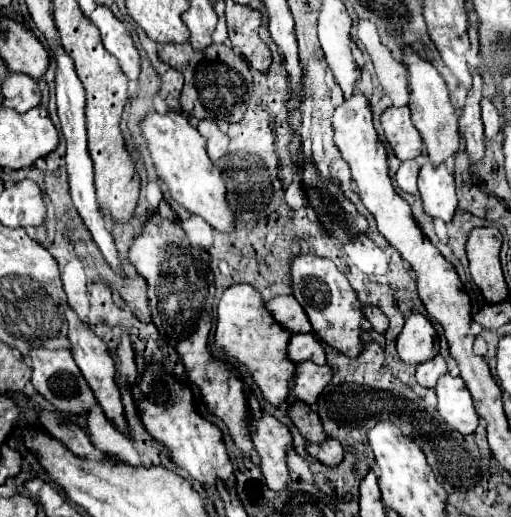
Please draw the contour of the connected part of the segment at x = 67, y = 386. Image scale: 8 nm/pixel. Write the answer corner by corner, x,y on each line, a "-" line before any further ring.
37,352
31,362
33,368
33,386
37,388
39,394
43,394
59,412
63,414
83,414
87,412
93,404
97,404
91,386
87,380
83,380
83,374
79,372
71,352

